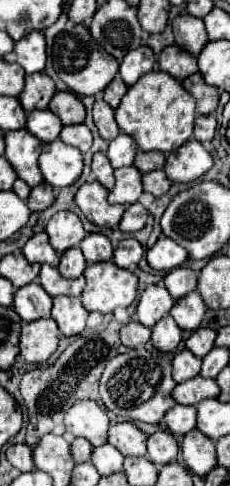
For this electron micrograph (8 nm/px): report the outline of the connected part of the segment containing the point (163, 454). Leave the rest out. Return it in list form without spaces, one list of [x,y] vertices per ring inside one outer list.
[[[154,432],[148,436],[148,458],[156,468],[174,462],[178,456],[176,438],[170,432]]]

